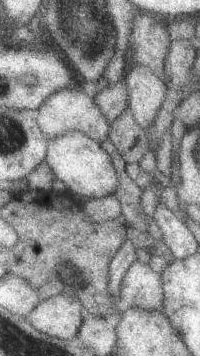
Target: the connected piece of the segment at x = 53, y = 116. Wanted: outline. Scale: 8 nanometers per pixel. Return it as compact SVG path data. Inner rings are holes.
M68 86L64 90L60 90L58 94L52 94L48 98L48 102L36 110L36 120L38 124L42 126L42 130L48 134L48 138L62 138L70 132L82 132L82 134L88 134L90 138L98 140L100 144L110 140L110 128L112 128L112 122L108 120L108 116L100 110L100 106L96 104L94 98L90 98L88 94L82 92L80 86Z

